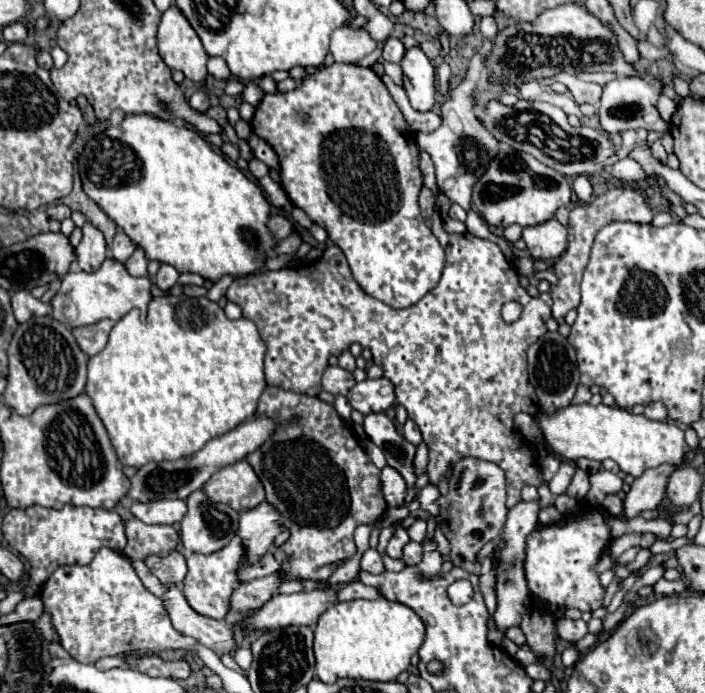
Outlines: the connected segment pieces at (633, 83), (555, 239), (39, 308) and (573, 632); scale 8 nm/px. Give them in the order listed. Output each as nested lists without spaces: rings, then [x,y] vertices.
[[[626,76],[626,78],[612,80],[610,84],[606,84],[602,100],[600,100],[598,118],[600,118],[602,128],[610,134],[624,132],[630,128],[646,128],[646,130],[660,132],[660,112],[656,108],[656,104],[658,104],[662,90],[664,90],[664,82],[654,76],[648,76],[648,78]]]
[[[556,218],[538,226],[524,228],[522,238],[534,260],[556,260],[568,246],[568,230]]]
[[[20,290],[12,294],[12,308],[18,322],[26,322],[32,316],[48,316],[52,314],[52,304],[46,304],[34,298],[28,290]]]
[[[562,618],[556,624],[556,632],[562,640],[568,642],[578,642],[580,638],[584,638],[588,634],[588,628],[584,624],[584,620],[570,620],[570,618]]]

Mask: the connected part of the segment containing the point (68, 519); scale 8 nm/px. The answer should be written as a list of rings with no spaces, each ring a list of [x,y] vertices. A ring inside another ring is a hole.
[[[72,504],[64,506],[62,510],[44,508],[44,506],[30,506],[26,510],[10,510],[4,516],[2,532],[4,532],[4,540],[30,562],[30,580],[22,582],[24,592],[28,596],[32,596],[36,592],[36,588],[40,586],[40,582],[44,582],[56,568],[68,566],[68,564],[90,564],[94,554],[102,546],[108,546],[108,548],[118,550],[118,552],[122,552],[124,546],[126,546],[124,520],[114,510],[110,512],[110,510],[104,510],[104,508],[88,508],[88,506],[72,506]]]

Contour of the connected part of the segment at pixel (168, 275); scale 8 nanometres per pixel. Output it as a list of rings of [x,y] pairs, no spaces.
[[[162,264],[154,280],[156,280],[156,286],[158,286],[158,288],[168,290],[168,288],[172,288],[172,286],[176,284],[178,276],[180,276],[180,272],[178,272],[174,266],[170,266],[170,264]]]

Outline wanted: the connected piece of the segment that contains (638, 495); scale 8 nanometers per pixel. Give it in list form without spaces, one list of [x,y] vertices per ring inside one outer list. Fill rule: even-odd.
[[[662,464],[658,468],[648,468],[648,470],[642,472],[642,476],[638,476],[632,482],[630,492],[624,498],[626,518],[634,518],[642,510],[648,510],[648,508],[658,508],[660,502],[666,498],[668,478],[676,468],[678,466],[672,466],[672,464]]]

